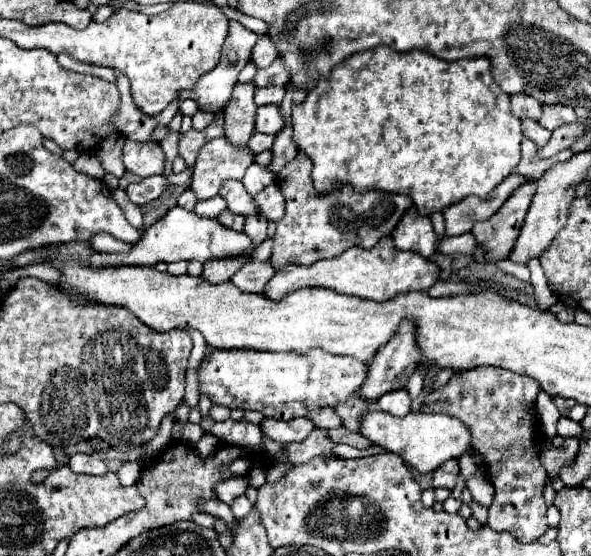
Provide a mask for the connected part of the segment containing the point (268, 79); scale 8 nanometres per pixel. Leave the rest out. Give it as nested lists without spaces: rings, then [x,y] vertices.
[[[277,57],[269,67],[257,69],[257,75],[255,75],[253,83],[257,87],[265,87],[265,85],[281,85],[281,87],[285,87],[289,83],[289,71],[285,69],[283,59]]]

